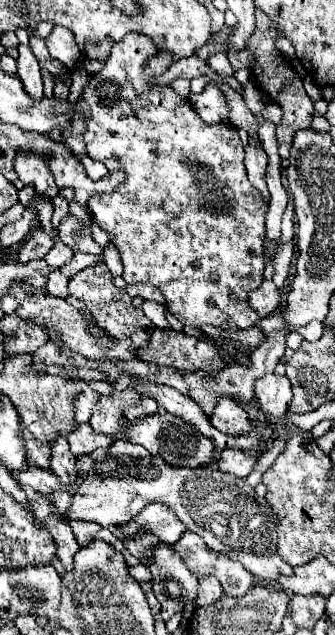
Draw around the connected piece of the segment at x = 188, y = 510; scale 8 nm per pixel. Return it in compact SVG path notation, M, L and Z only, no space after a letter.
M117 439L109 449L97 449L95 453L81 457L77 461L77 469L81 471L77 483L67 485L67 491L61 495L53 495L53 507L59 515L111 527L133 521L135 515L149 503L163 503L189 531L201 535L211 551L239 561L257 579L275 581L277 577L293 571L289 565L281 563L275 549L275 511L263 497L255 495L255 489L247 483L247 479L225 475L207 467L175 467L161 455L151 455L145 447L125 439Z

